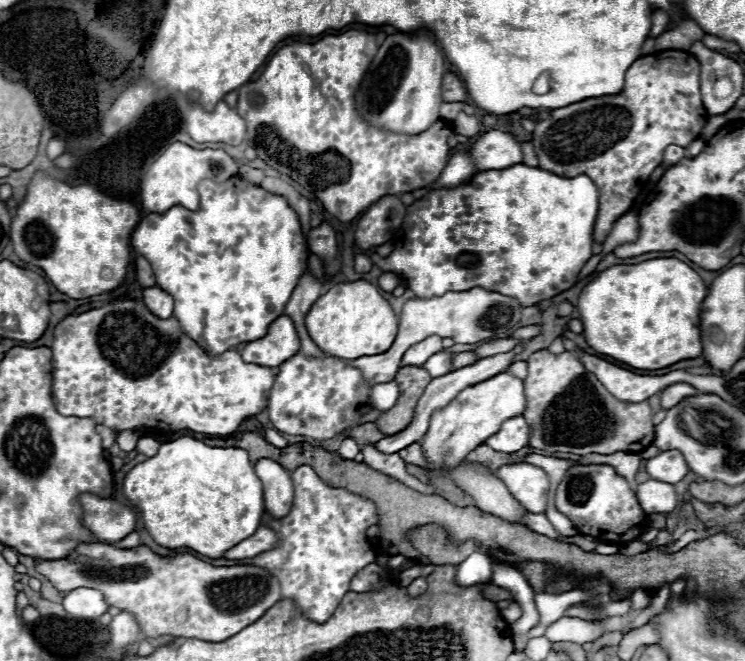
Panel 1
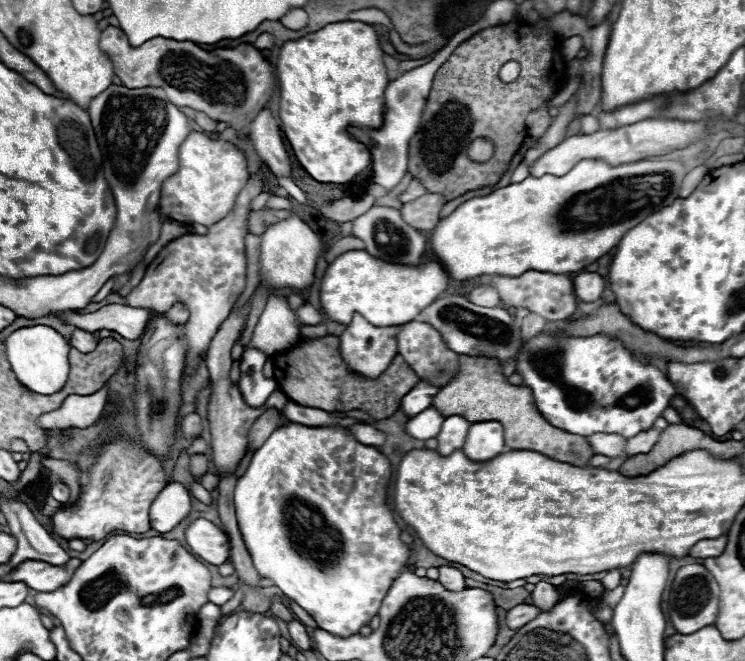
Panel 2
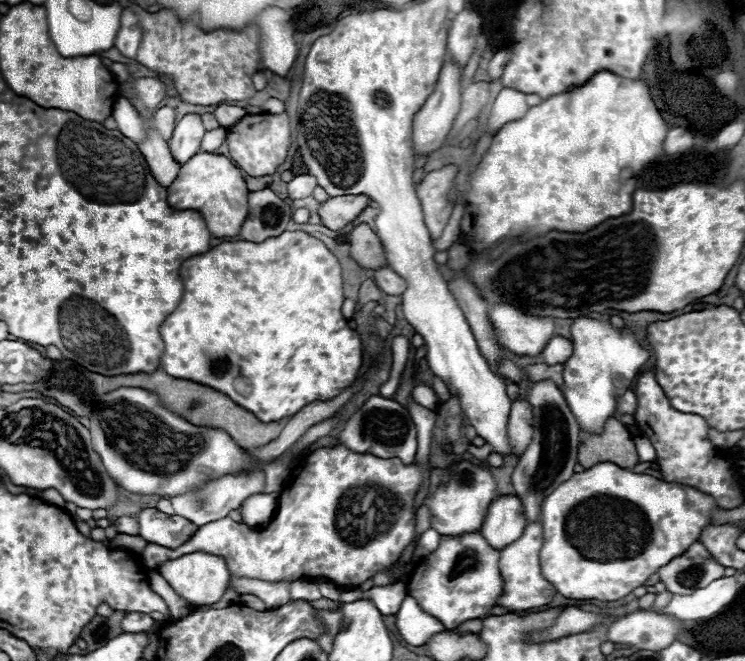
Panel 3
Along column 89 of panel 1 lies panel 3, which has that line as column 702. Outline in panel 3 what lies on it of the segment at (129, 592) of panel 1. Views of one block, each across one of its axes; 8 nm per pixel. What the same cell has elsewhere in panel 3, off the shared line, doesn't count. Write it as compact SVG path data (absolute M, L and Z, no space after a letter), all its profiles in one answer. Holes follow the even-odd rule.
M694 542L684 554L672 558L666 566L658 570L660 580L672 594L688 594L698 588L708 586L712 580L724 576L724 566L720 566L704 544Z

